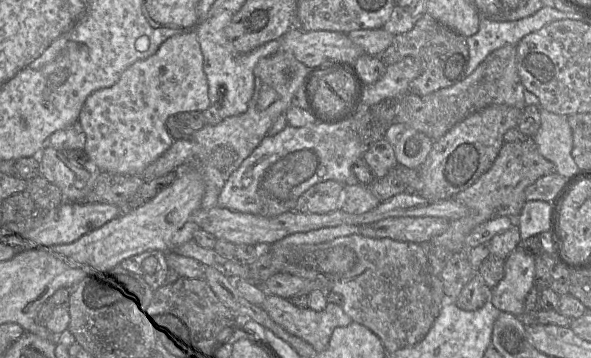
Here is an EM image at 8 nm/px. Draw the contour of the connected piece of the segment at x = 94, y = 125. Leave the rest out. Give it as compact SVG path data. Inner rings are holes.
M196 31L174 35L166 39L154 55L129 66L116 84L90 94L78 121L86 134L84 150L92 166L101 172L141 176L146 167L166 152L175 141L167 130L167 119L181 112L203 112L210 106L203 61Z

